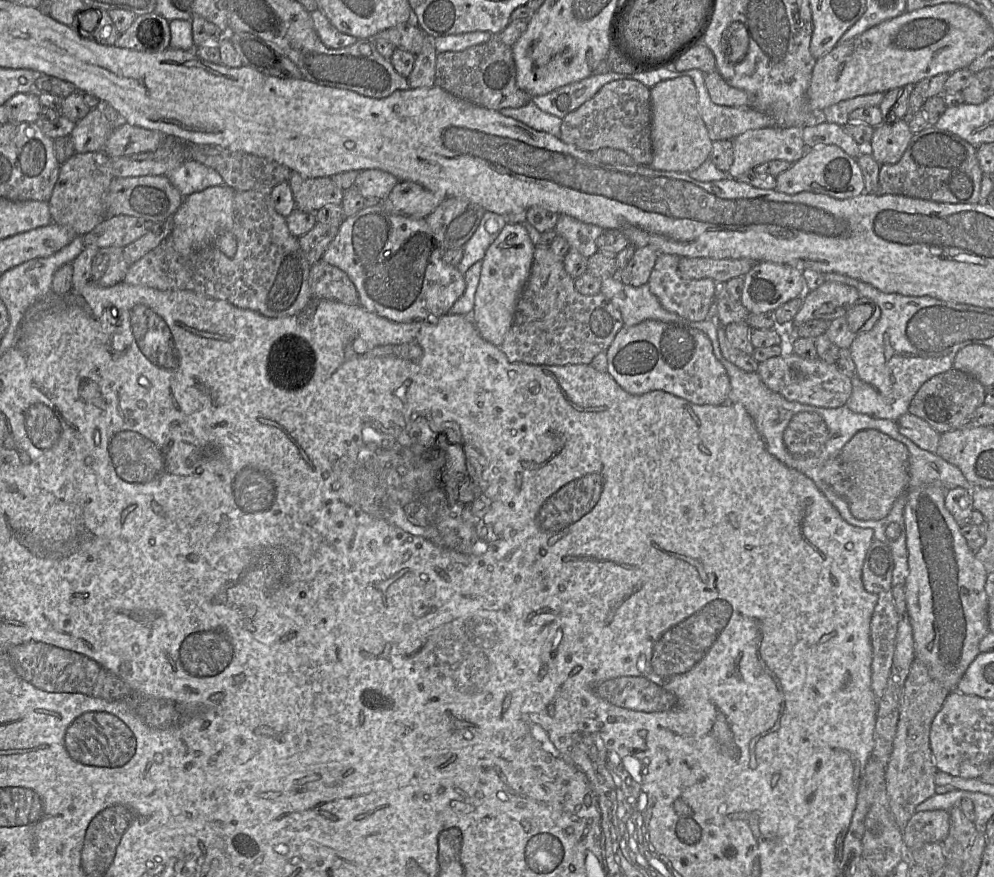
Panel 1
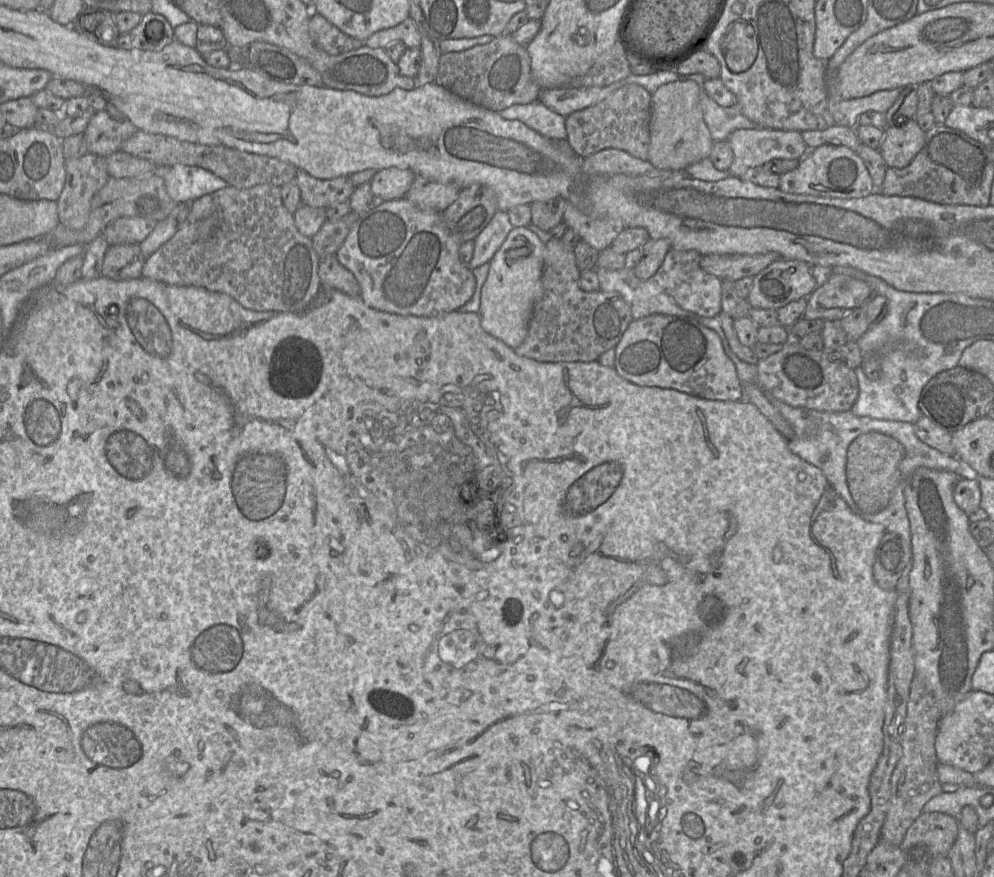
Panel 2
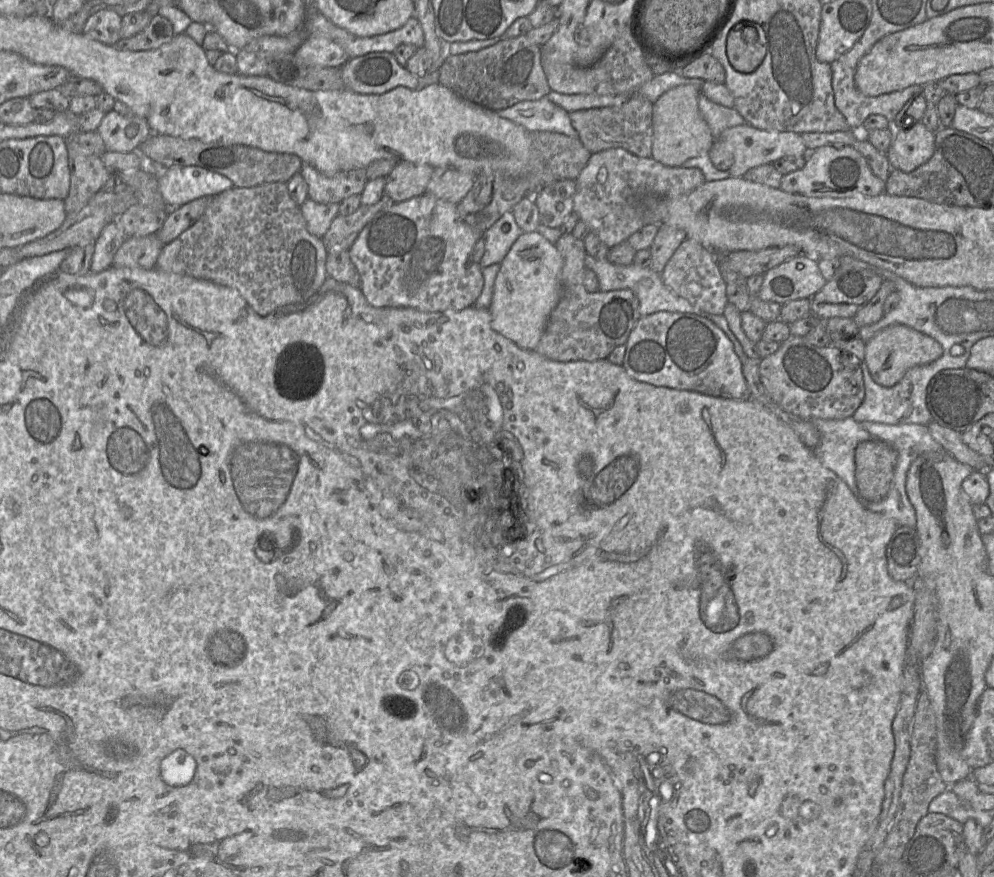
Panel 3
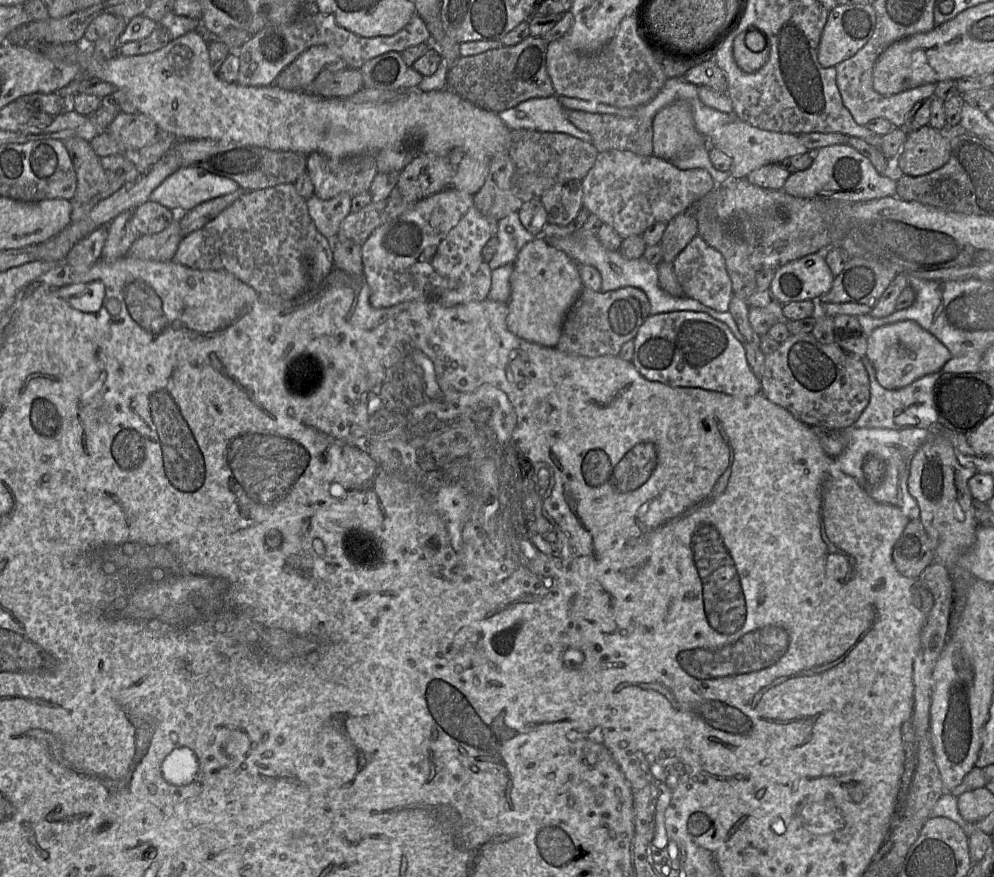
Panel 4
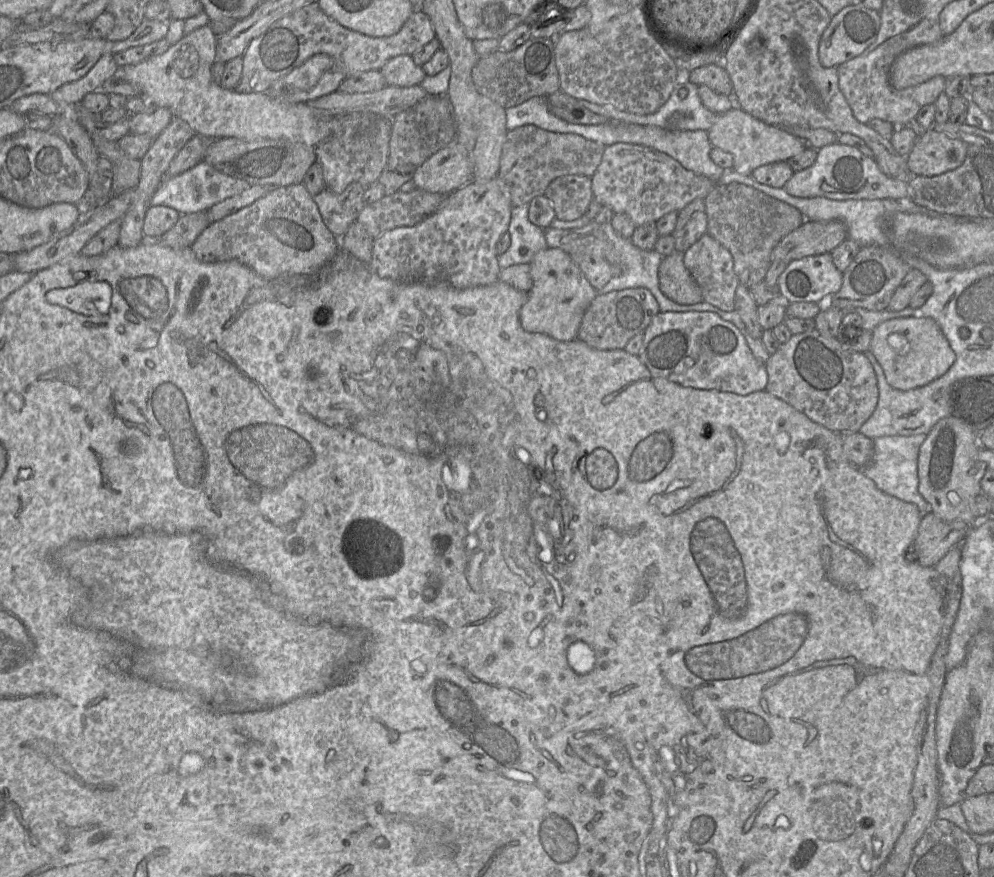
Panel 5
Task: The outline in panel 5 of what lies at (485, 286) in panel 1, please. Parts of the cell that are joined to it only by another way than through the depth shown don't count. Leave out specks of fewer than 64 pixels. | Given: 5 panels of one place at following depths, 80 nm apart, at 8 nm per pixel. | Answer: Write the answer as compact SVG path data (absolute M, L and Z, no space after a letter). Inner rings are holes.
M558 248L540 250L529 266L533 284L519 312L522 328L562 342L576 339L583 315L598 291L591 286L571 256Z

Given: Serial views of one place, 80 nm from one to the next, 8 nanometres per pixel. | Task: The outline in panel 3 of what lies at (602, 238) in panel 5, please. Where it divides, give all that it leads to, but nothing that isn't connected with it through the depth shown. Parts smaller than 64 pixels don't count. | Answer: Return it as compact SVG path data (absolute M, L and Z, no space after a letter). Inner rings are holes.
M590 255L585 256L585 266L595 272L599 282L599 291L608 292L613 290L628 289L631 290L639 301L639 312L641 317L653 314L659 311L667 312L681 312L681 313L692 313L712 321L727 335L731 343L733 344L734 351L738 355L740 361L743 363L746 361L746 356L743 348L729 328L727 319L724 315L714 315L703 311L702 309L693 306L686 299L676 295L671 289L666 287L659 273L653 271L650 267L641 267L637 264L631 263L627 266L615 265L610 263L606 258L596 259Z

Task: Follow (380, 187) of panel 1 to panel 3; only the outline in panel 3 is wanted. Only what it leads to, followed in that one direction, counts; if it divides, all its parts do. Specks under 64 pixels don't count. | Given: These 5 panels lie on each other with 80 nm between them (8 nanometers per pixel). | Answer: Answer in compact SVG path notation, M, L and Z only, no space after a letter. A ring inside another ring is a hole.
M399 162L386 176L384 198L402 202L425 194L434 171L435 168L427 164Z

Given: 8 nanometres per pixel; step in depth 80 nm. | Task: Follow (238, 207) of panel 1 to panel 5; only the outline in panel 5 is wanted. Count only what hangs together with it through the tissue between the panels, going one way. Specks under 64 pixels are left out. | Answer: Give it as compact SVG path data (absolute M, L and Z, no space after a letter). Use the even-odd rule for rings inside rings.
M301 184L277 187L250 206L211 223L191 245L196 258L204 263L237 260L266 279L289 274L311 274L338 250L338 238L324 224L313 196Z

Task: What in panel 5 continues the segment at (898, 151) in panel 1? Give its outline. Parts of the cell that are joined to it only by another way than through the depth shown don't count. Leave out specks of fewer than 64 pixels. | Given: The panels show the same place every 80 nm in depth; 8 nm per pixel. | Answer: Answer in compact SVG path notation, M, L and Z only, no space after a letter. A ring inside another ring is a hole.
M929 128L918 134L907 166L915 176L937 176L962 165L969 144Z

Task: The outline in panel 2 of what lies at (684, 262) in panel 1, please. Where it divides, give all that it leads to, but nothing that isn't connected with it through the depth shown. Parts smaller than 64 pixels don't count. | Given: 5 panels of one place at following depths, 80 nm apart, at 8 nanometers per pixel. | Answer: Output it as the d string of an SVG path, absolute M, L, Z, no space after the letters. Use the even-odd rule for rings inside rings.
M774 252L755 255L702 255L700 267L708 274L721 280L737 281L744 277L754 277L772 262L780 259Z

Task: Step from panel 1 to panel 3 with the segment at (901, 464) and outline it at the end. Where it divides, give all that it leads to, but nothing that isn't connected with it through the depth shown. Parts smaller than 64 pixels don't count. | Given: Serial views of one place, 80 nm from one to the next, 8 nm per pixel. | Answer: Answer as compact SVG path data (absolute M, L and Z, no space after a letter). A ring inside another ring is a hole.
M866 440L855 448L855 481L862 500L878 502L890 489L897 451L886 442Z

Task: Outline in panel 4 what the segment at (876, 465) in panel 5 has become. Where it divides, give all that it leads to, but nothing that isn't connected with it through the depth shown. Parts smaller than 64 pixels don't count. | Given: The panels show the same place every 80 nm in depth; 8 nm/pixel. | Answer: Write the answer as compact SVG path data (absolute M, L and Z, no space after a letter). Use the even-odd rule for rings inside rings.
M855 426L841 430L845 438L845 447L835 462L845 474L855 478L858 483L869 492L870 496L878 503L898 506L911 520L918 520L920 509L908 491L908 477L910 465L914 454L929 439L929 429L910 428L904 430L892 430L885 428L857 428ZM868 454L873 454L882 459L886 464L886 472L883 480L874 486L868 486L862 471L862 464Z

